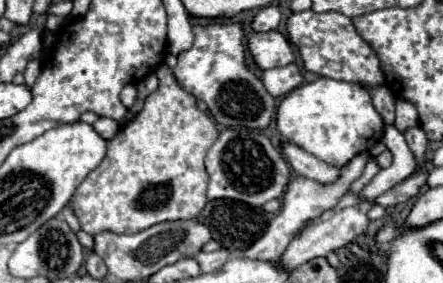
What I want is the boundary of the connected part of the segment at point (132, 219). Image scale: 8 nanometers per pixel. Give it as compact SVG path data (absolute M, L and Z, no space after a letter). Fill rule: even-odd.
M166 64L156 74L160 78L158 90L148 94L136 118L108 140L106 158L86 176L70 200L82 230L92 236L104 230L134 234L158 222L190 220L208 202L204 156L218 138L216 122L196 108L192 94L180 90Z

